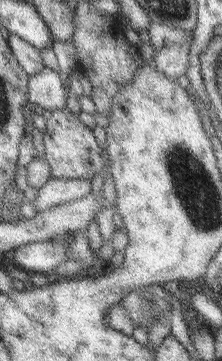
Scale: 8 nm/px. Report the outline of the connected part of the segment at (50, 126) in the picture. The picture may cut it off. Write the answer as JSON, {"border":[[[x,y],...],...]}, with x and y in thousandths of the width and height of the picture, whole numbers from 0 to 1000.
{"border":[[[297,296],[261,307],[185,307],[180,319],[203,335],[189,438],[225,465],[225,488],[405,499],[459,474],[455,410],[432,399],[405,355],[378,349],[347,319],[324,319]]]}

